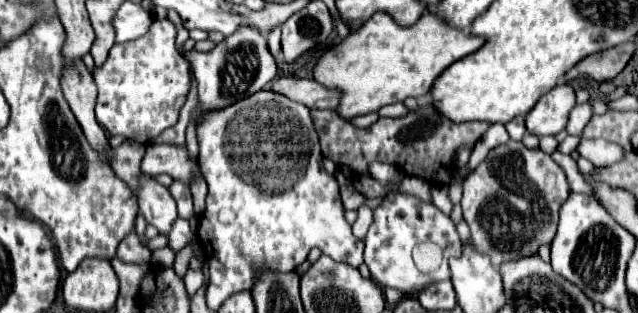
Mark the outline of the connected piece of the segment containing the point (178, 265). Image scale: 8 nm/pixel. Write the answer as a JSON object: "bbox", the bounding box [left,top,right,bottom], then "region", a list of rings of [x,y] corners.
{"bbox":[174,242,194,278],"region":[[[190,242],[186,248],[182,248],[178,254],[176,254],[176,260],[174,260],[174,272],[180,276],[180,278],[184,278],[184,274],[186,274],[186,270],[188,270],[188,262],[190,262],[190,256],[192,256],[192,244],[194,242]]]}

